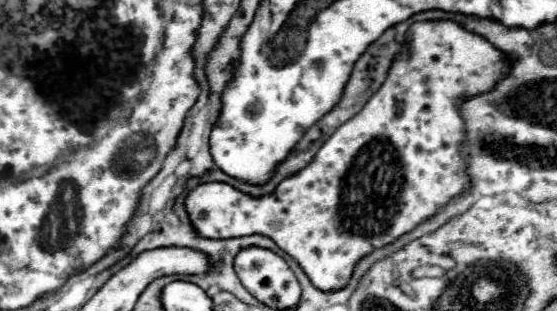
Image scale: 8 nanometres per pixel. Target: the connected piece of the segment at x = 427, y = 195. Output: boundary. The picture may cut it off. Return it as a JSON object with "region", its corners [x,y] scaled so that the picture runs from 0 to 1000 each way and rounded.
{"region":[[[815,64],[743,71],[736,103],[740,167],[725,161],[704,193],[693,264],[657,328],[650,360],[614,399],[571,482],[567,508],[531,566],[503,585],[488,630],[452,637],[395,585],[359,592],[348,605],[334,637],[334,675],[352,746],[370,765],[424,765],[445,752],[485,759],[539,849],[567,926],[596,939],[625,920],[632,875],[650,830],[711,778],[750,720],[783,695],[797,656],[840,617],[847,572],[837,566],[840,514],[826,489],[837,450],[826,334],[840,322],[840,309],[880,296],[883,270],[912,232],[905,167]]]}

